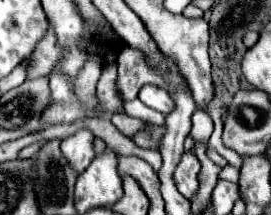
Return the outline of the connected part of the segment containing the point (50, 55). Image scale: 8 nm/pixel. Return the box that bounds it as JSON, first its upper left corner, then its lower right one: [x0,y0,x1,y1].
[28,25,58,79]

